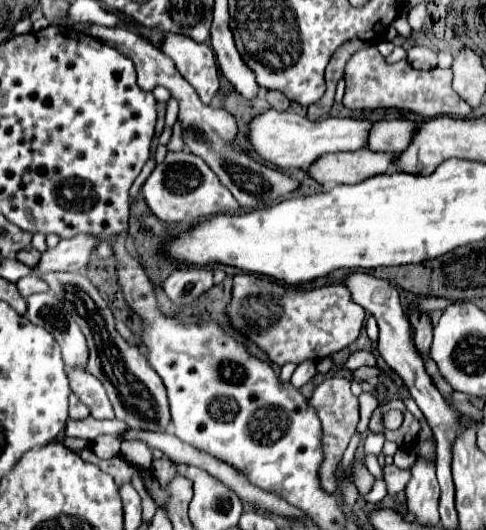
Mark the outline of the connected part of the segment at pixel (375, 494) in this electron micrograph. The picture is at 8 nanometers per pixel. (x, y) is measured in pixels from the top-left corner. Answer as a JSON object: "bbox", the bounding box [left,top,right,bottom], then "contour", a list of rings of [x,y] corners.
{"bbox":[361,479,387,503],"contour":[[[375,479],[371,491],[367,495],[361,495],[363,501],[369,501],[369,503],[379,503],[383,497],[387,495],[387,489],[385,489],[385,483],[381,479]]]}

